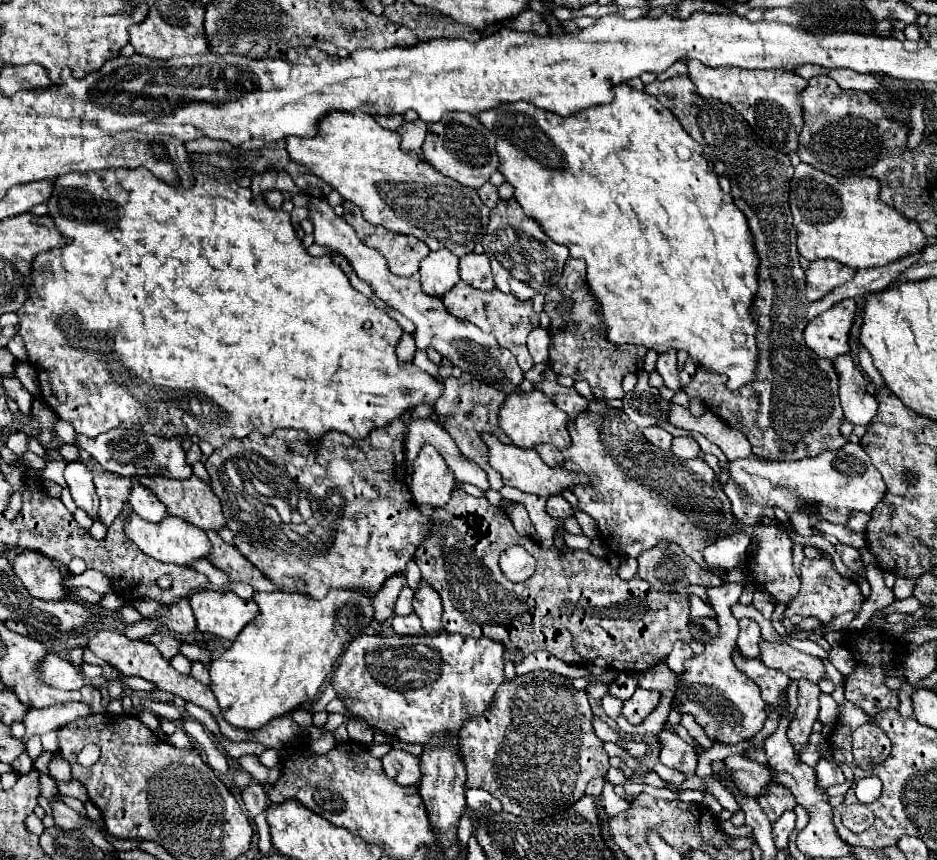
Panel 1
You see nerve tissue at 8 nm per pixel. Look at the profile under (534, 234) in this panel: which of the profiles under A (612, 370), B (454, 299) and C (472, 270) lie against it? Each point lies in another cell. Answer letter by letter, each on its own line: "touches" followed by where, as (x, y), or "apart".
A: touches (559, 279)
B: touches (512, 295)
C: touches (490, 268)

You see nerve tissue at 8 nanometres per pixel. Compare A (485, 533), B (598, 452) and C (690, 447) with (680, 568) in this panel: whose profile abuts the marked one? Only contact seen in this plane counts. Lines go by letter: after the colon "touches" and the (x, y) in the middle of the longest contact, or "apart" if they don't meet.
A: touches (653, 585)
B: touches (680, 547)
C: apart

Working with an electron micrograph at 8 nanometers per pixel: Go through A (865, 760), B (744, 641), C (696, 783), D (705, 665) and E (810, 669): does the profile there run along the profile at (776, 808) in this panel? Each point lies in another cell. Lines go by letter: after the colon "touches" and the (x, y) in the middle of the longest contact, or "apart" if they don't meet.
A: apart
B: apart
C: apart
D: apart
E: apart

